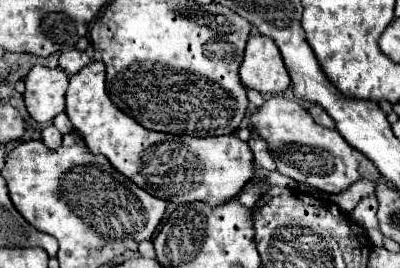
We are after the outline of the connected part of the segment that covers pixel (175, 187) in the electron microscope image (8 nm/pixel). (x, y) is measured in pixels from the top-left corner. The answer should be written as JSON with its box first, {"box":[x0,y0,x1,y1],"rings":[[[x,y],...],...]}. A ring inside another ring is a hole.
{"box":[65,60,253,206],"rings":[[[97,60],[69,78],[65,102],[65,112],[89,152],[107,156],[115,170],[153,196],[177,204],[207,202],[209,206],[217,206],[237,196],[243,184],[253,178],[253,154],[235,134],[209,138],[171,136],[145,130],[123,114],[107,96],[105,66]]]}

